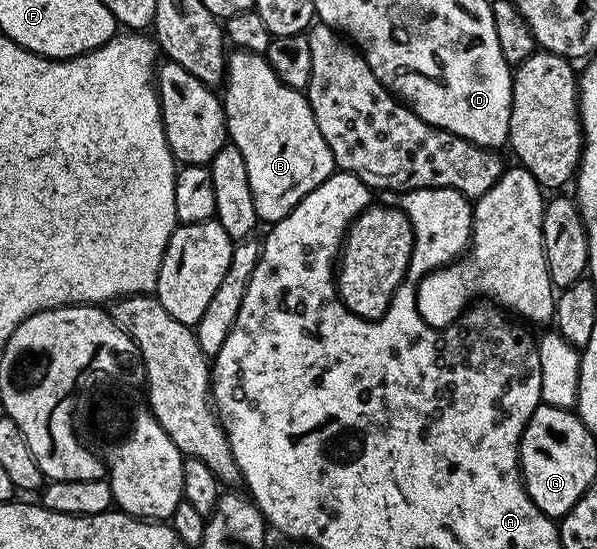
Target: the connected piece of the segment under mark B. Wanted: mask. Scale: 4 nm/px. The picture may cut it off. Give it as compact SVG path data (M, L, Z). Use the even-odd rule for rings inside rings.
M231 51L226 62L225 88L226 135L244 154L259 221L283 220L308 193L334 175L332 150L324 142L320 126L316 126L309 100L299 89L280 82L265 56Z

